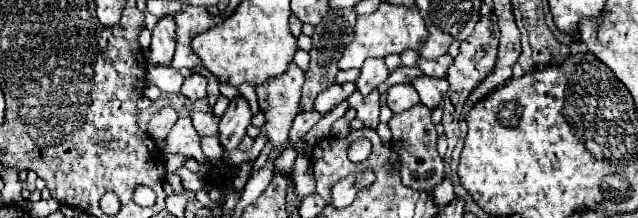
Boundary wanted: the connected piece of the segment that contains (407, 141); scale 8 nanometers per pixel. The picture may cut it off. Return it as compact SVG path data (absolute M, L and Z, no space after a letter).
M415 105L413 109L393 115L389 121L391 133L393 133L393 149L401 155L401 177L403 185L411 189L433 189L437 183L445 179L445 165L443 159L437 153L437 131L431 121L431 111L425 105Z

